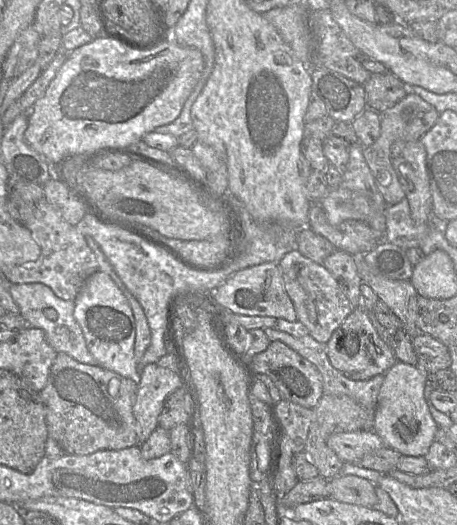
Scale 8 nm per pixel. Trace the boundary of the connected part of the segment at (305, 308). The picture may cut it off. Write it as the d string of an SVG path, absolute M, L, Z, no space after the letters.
M297 249L286 253L278 264L285 291L294 305L297 320L306 326L309 335L316 341L326 344L354 308L324 265L304 257Z

